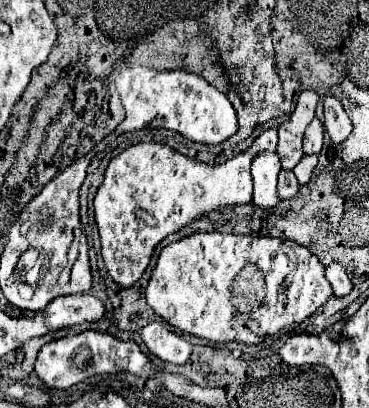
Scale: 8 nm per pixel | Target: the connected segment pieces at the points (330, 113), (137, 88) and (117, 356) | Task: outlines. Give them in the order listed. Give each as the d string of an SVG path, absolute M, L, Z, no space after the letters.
M332 95L324 99L324 127L332 143L342 143L352 131L352 123L346 111L342 109L342 103Z
M122 67L114 71L116 89L126 109L124 131L144 129L148 125L166 127L182 133L184 137L208 145L226 141L238 131L236 111L228 97L216 87L206 83L200 75L186 71L154 71L146 67Z
M84 331L80 335L68 335L46 343L36 357L36 375L48 387L68 389L74 383L80 383L86 377L100 373L130 371L134 375L140 375L140 363L146 363L146 355L140 351L140 347L134 341L122 341L110 333Z

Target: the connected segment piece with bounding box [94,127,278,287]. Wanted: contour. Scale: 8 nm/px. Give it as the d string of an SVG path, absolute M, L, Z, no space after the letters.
M266 129L246 151L220 165L190 159L160 143L136 143L114 157L94 197L102 255L110 277L120 287L134 285L164 237L226 205L252 203L252 159L263 151L275 152L276 143L278 129Z

